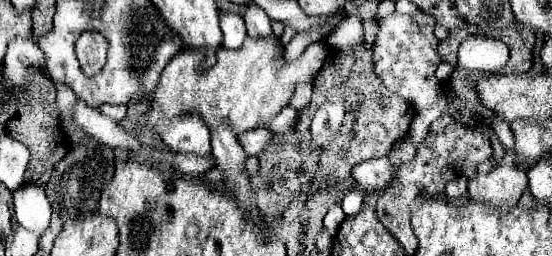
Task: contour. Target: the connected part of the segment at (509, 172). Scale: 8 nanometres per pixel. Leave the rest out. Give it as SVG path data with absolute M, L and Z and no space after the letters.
M498 164L490 172L486 174L478 172L474 178L470 178L468 194L472 200L492 202L494 206L500 206L502 210L508 210L520 200L526 184L528 180L524 170L520 170L518 166Z

